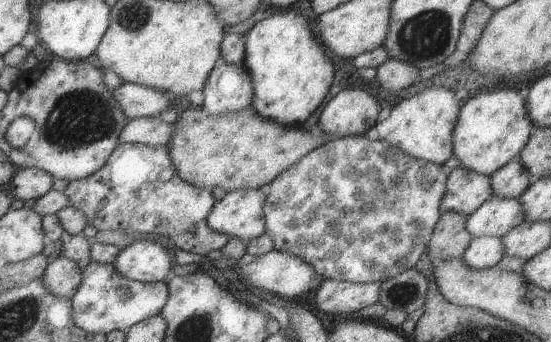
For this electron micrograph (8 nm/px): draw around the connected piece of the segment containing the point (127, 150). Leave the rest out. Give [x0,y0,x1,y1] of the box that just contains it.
[63,143,231,257]

